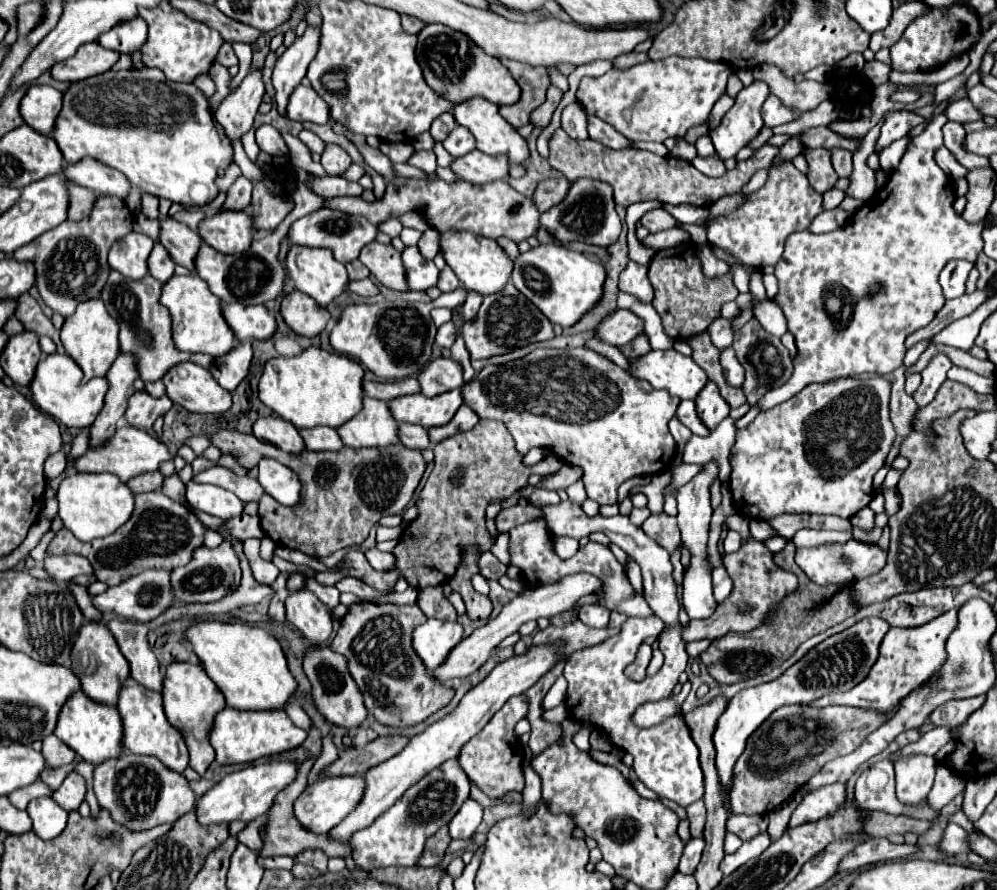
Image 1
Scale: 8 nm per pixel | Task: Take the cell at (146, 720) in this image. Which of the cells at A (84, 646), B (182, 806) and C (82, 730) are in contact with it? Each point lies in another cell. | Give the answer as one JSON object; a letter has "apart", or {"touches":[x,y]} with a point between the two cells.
{"A":{"touches":[120,690]},"B":{"touches":[157,758]},"C":{"touches":[123,727]}}

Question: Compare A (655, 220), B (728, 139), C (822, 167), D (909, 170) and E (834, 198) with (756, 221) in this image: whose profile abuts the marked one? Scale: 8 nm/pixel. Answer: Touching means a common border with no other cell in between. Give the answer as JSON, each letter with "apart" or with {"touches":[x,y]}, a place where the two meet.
{"A":"apart","B":"apart","C":{"touches":[812,186]},"D":{"touches":[785,243]},"E":{"touches":[822,202]}}

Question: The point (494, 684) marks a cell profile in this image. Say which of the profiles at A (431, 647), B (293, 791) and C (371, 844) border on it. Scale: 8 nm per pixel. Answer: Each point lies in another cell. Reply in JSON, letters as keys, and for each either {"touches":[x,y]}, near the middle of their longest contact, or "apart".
{"A":"apart","B":{"touches":[336,840]},"C":{"touches":[399,798]}}

